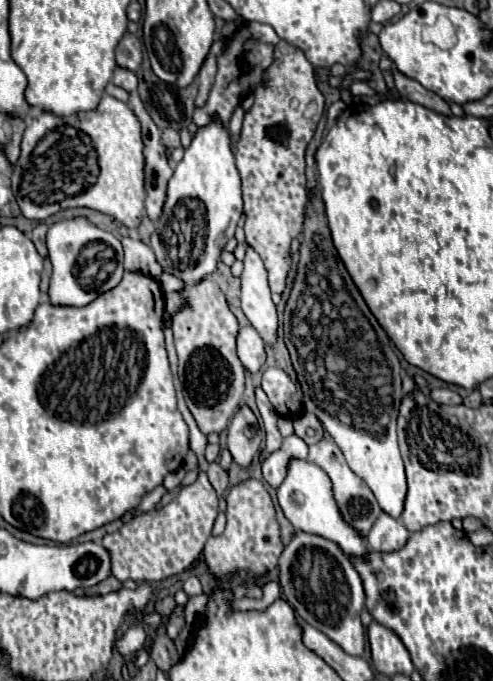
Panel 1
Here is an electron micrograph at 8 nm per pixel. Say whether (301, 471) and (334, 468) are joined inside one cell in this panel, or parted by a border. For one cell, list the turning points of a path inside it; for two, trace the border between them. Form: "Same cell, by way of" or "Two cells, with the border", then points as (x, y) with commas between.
Two cells, with the border (306, 460), (311, 464), (319, 466), (329, 476), (333, 496), (343, 520), (351, 528), (354, 528), (359, 533), (359, 536), (366, 541)

